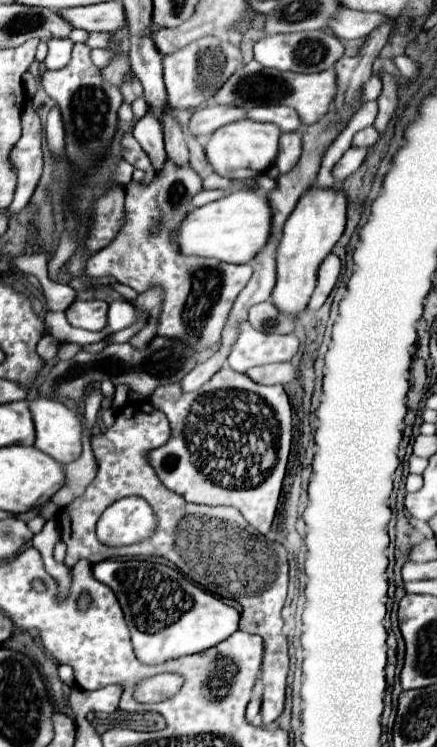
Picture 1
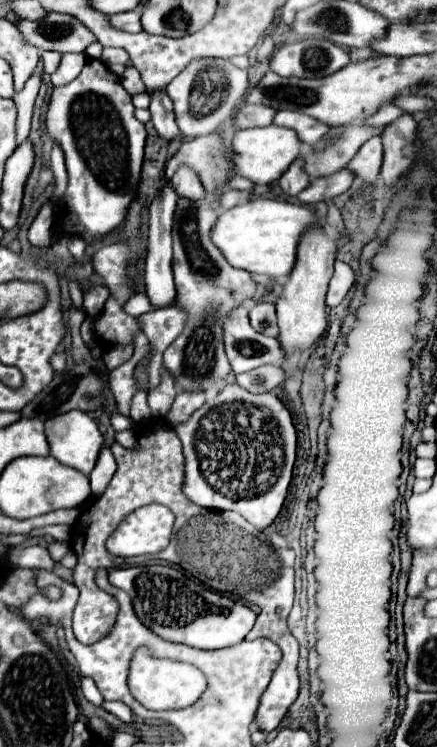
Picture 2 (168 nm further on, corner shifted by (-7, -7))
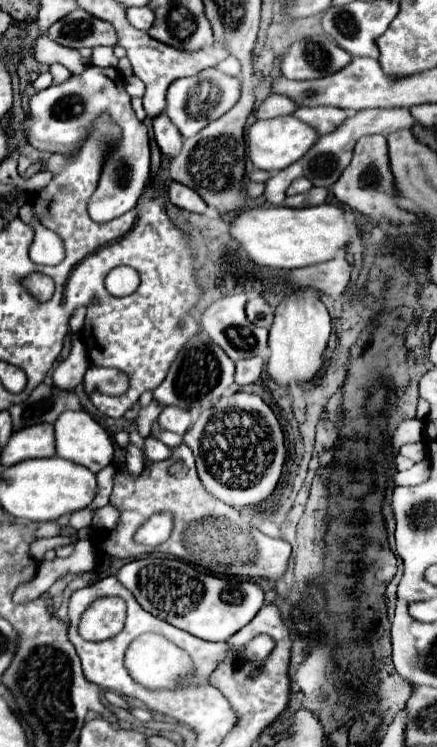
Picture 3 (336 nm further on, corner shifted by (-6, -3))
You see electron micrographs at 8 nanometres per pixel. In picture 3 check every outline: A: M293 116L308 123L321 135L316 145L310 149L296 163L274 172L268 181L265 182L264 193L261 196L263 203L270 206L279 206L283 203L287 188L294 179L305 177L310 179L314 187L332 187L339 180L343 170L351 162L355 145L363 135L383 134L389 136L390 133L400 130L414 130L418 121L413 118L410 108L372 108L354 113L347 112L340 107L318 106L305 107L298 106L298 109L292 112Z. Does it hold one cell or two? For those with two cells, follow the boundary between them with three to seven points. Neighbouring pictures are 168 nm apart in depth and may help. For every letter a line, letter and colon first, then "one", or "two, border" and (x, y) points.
A: two, border (351, 113), (334, 130), (322, 136)

